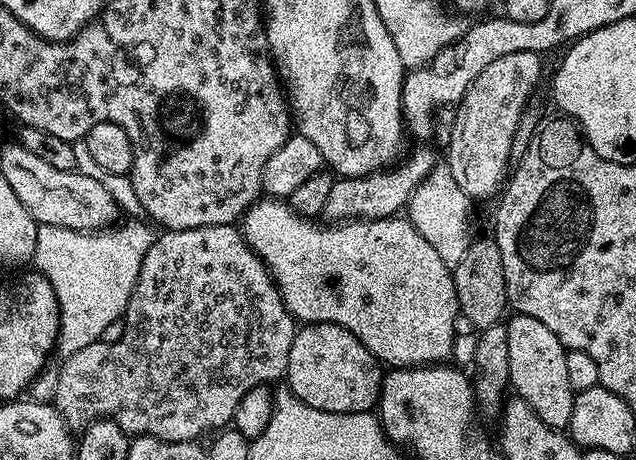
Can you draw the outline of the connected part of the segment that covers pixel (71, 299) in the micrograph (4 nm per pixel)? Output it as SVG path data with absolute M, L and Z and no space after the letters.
M138 220L121 224L96 232L77 232L51 224L38 226L32 264L44 278L48 278L48 282L52 282L56 294L60 310L56 345L59 357L71 356L76 350L84 350L84 346L99 343L103 329L126 315L140 266L156 232L149 223L141 224Z

